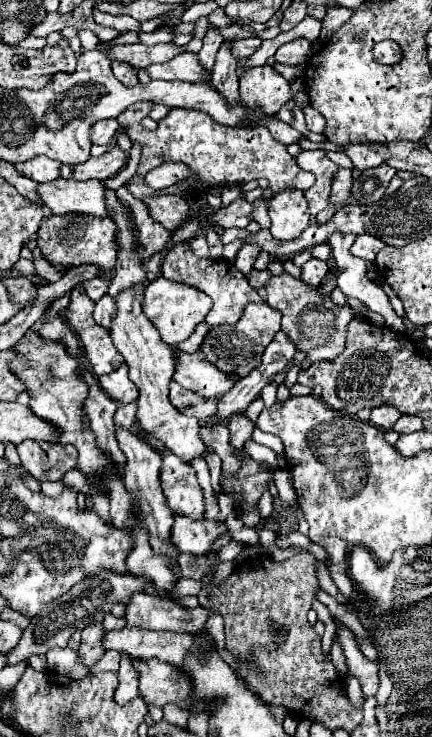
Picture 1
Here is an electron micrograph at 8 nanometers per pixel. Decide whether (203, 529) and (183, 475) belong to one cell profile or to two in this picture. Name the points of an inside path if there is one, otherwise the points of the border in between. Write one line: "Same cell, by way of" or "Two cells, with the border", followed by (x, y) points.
Two cells, with the border (174, 514), (188, 516), (189, 518), (195, 520), (198, 520), (199, 518), (204, 518)

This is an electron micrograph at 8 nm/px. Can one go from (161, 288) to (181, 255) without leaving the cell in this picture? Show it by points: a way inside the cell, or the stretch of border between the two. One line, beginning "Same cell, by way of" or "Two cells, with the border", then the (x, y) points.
Two cells, with the border (162, 275), (167, 280), (195, 287), (212, 298), (213, 307), (209, 314), (207, 314), (205, 321)

